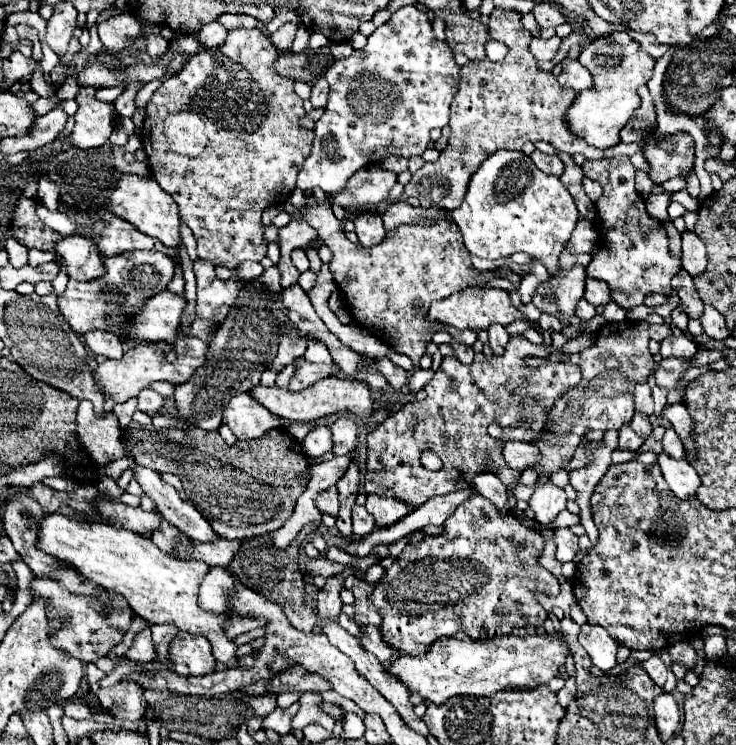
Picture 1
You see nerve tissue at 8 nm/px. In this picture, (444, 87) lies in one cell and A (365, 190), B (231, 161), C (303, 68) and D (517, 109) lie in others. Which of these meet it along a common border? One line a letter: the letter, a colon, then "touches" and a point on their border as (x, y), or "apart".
A: touches (352, 176)
B: touches (305, 158)
C: touches (328, 67)
D: touches (454, 95)

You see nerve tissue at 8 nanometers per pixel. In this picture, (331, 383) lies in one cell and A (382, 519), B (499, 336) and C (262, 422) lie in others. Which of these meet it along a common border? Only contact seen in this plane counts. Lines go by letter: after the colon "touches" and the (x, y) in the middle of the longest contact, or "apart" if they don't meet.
A: apart
B: apart
C: touches (266, 408)

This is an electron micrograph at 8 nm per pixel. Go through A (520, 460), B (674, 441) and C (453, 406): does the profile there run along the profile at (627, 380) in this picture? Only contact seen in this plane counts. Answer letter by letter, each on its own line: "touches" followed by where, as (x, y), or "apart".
A: touches (538, 454)
B: apart
C: touches (562, 393)

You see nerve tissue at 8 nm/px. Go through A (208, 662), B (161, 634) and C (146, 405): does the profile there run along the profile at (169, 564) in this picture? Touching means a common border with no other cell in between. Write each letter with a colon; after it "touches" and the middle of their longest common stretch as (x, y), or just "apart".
A: touches (203, 637)
B: touches (166, 623)
C: apart

